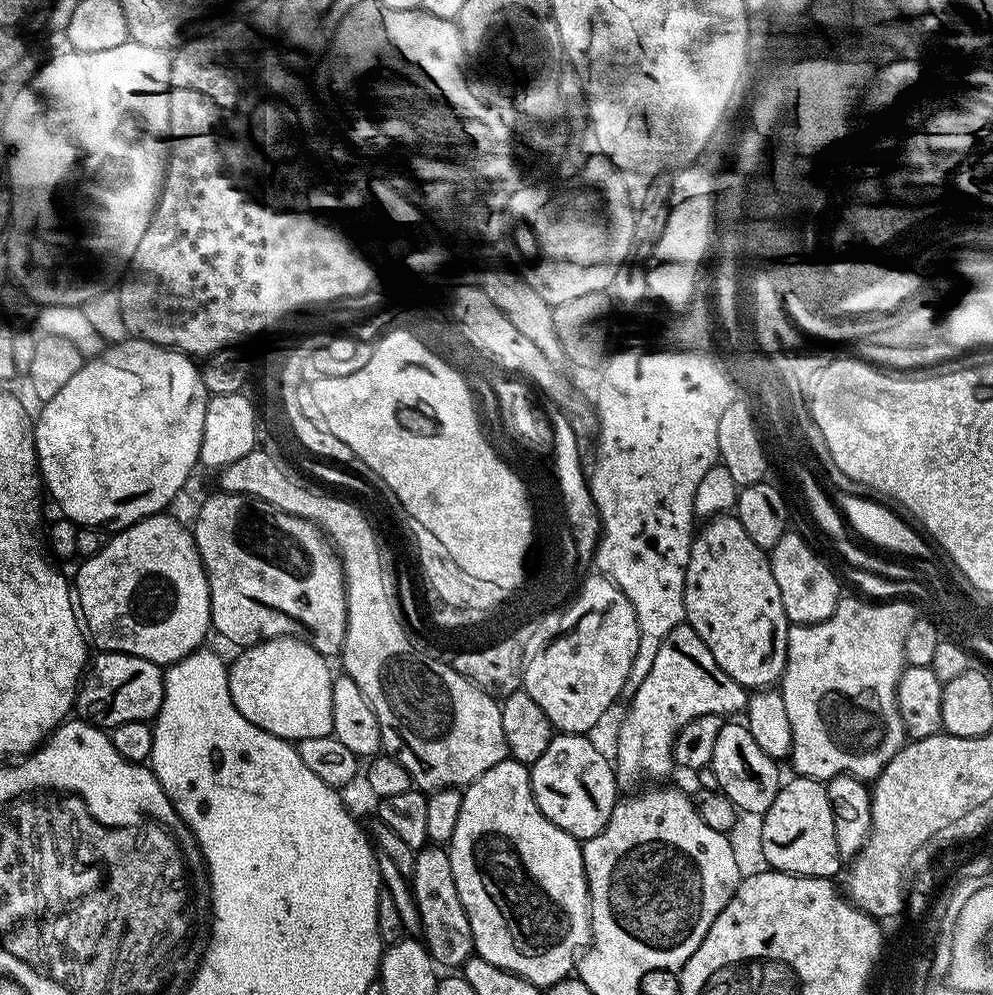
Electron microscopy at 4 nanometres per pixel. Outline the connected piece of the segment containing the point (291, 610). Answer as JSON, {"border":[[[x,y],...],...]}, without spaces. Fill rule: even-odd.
{"border":[[[217,491],[217,496],[212,496],[200,508],[196,516],[196,549],[204,563],[204,569],[208,575],[210,586],[210,610],[212,611],[212,628],[224,640],[232,644],[247,646],[261,644],[267,640],[273,640],[279,636],[294,636],[297,640],[305,640],[314,650],[318,650],[325,658],[339,657],[340,647],[346,638],[346,622],[348,621],[348,607],[346,606],[346,594],[344,593],[344,569],[340,567],[340,557],[336,555],[331,543],[323,532],[309,520],[303,520],[297,516],[286,514],[266,502],[256,500],[253,496],[239,496],[233,492]]]}

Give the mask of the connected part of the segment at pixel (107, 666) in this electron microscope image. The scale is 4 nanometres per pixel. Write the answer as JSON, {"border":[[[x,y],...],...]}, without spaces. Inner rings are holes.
{"border":[[[97,651],[83,677],[82,687],[77,691],[75,711],[79,719],[105,730],[117,728],[126,722],[155,721],[164,697],[164,673],[161,665],[146,658],[125,652]]]}

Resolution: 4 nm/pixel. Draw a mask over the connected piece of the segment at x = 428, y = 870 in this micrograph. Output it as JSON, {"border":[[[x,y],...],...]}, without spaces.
{"border":[[[425,846],[416,852],[414,870],[410,877],[410,889],[420,915],[422,943],[428,949],[433,965],[444,970],[460,970],[474,954],[470,918],[458,898],[458,886],[454,886],[454,870],[450,870],[448,849],[444,846]]]}

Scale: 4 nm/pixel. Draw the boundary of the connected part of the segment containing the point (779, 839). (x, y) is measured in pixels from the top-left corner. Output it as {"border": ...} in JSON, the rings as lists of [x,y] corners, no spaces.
{"border":[[[796,776],[789,784],[788,781],[781,783],[779,794],[759,824],[760,848],[769,869],[795,876],[825,878],[835,877],[835,872],[841,871],[842,861],[834,838],[834,814],[827,787],[821,781]]]}

